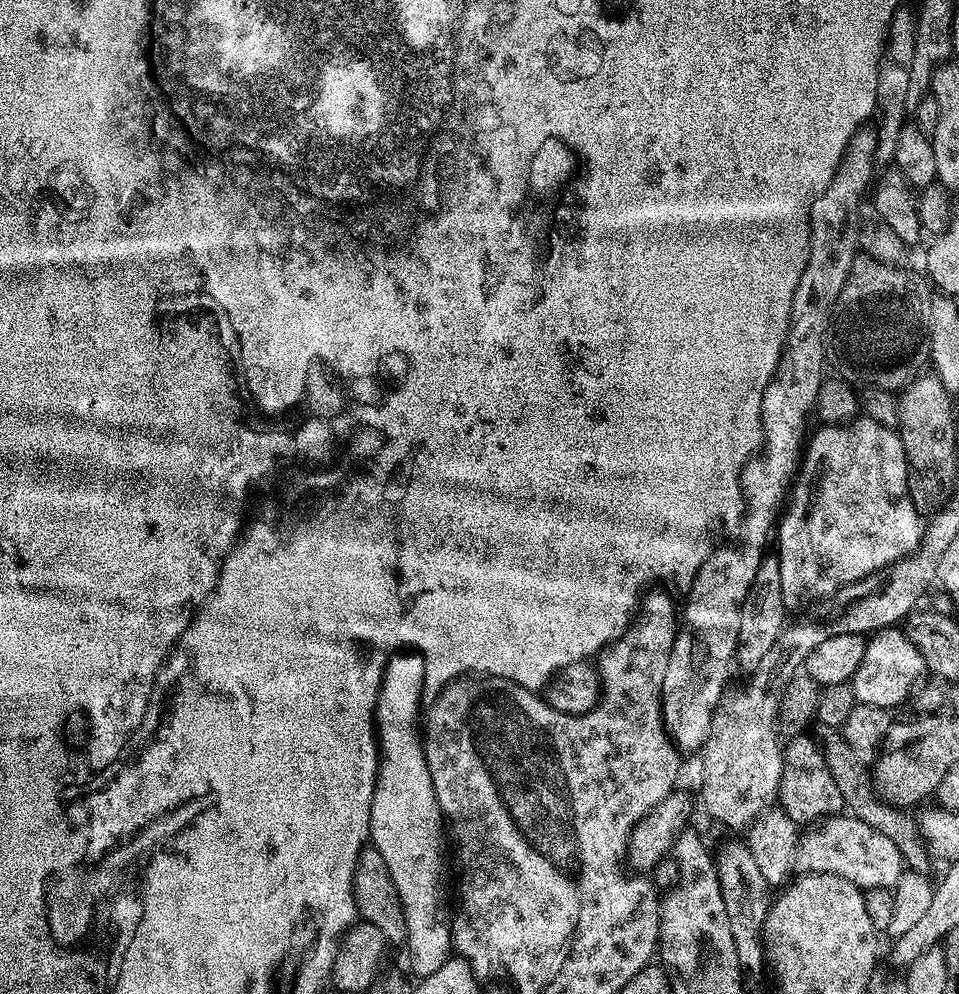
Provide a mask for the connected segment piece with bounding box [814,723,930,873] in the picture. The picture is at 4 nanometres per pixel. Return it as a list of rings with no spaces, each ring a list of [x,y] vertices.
[[[818,724],[815,725],[817,728],[814,736],[819,741],[820,749],[824,752],[826,766],[830,766],[830,774],[834,774],[834,782],[838,786],[838,794],[842,794],[845,809],[862,822],[866,822],[866,826],[874,826],[874,830],[878,830],[878,834],[886,834],[886,838],[890,838],[890,842],[894,842],[894,846],[898,846],[905,865],[911,871],[927,873],[930,853],[924,844],[924,839],[920,837],[920,825],[917,817],[911,816],[913,814],[911,811],[890,804],[883,799],[876,791],[869,765],[860,763],[858,754],[854,754],[854,750],[850,750],[850,746],[846,746],[843,735],[837,729],[835,732],[828,724]]]

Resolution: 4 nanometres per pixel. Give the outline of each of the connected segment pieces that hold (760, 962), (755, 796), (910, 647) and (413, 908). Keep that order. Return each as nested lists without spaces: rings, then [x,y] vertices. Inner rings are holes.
[[[732,842],[714,856],[716,877],[722,890],[722,898],[726,902],[726,918],[730,918],[730,934],[734,934],[734,946],[738,950],[738,962],[745,973],[760,972],[766,968],[766,953],[762,933],[764,919],[770,907],[770,886],[766,878],[762,878],[762,870],[758,870],[758,862],[754,862],[754,854],[750,854],[747,843]]]
[[[752,684],[737,696],[730,696],[716,708],[702,749],[704,781],[700,784],[700,800],[714,823],[744,830],[777,803],[784,750],[773,720],[773,705],[764,704],[759,686]]]
[[[903,627],[880,628],[867,637],[862,662],[858,662],[858,670],[854,670],[850,681],[851,699],[857,704],[895,710],[923,676],[926,669],[922,654],[918,654],[914,642],[906,638]]]
[[[401,650],[388,657],[388,663],[384,666],[384,677],[380,683],[380,693],[376,699],[376,719],[374,721],[378,729],[378,747],[380,749],[380,772],[376,776],[376,789],[374,790],[374,798],[370,802],[370,837],[371,847],[378,850],[378,854],[382,854],[383,860],[386,862],[386,870],[390,870],[390,878],[394,878],[394,890],[398,890],[398,898],[402,902],[402,910],[404,911],[404,921],[406,922],[406,949],[412,957],[409,958],[408,964],[412,967],[412,972],[416,978],[423,978],[434,974],[444,963],[446,963],[452,952],[452,929],[449,921],[444,920],[444,904],[440,901],[440,871],[444,868],[444,840],[446,844],[446,832],[442,827],[440,808],[437,806],[436,795],[434,794],[434,786],[430,782],[430,770],[426,766],[426,758],[424,757],[424,745],[421,737],[418,735],[418,717],[422,712],[422,704],[420,708],[420,696],[425,695],[424,690],[424,657],[419,652],[411,650]]]

